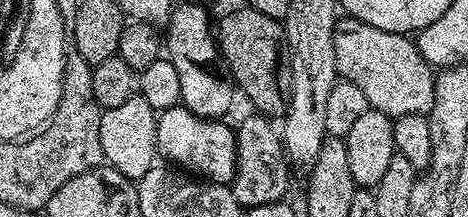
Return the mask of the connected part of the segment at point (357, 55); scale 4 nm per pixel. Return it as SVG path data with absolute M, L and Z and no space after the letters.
M340 19L334 35L334 59L337 74L352 81L366 95L369 106L382 111L390 118L411 113L425 115L434 103L436 79L433 66L416 49L411 36L382 31L355 19Z

